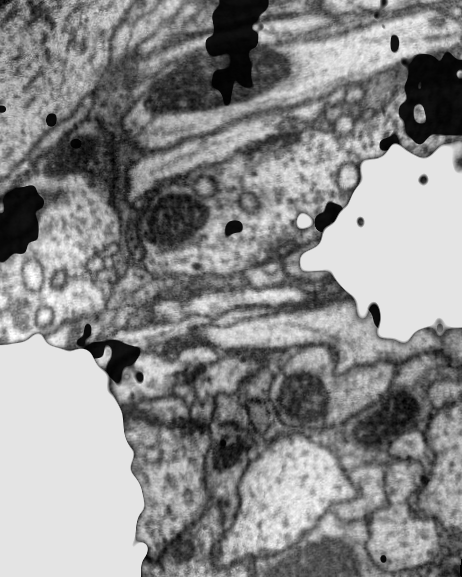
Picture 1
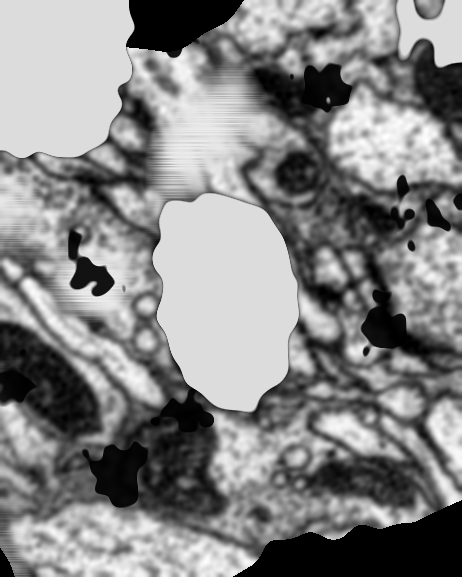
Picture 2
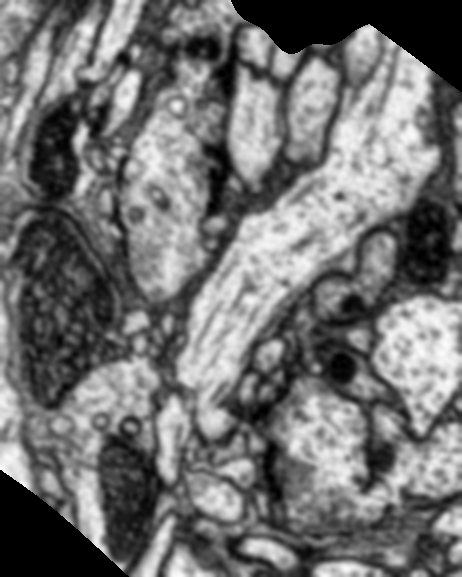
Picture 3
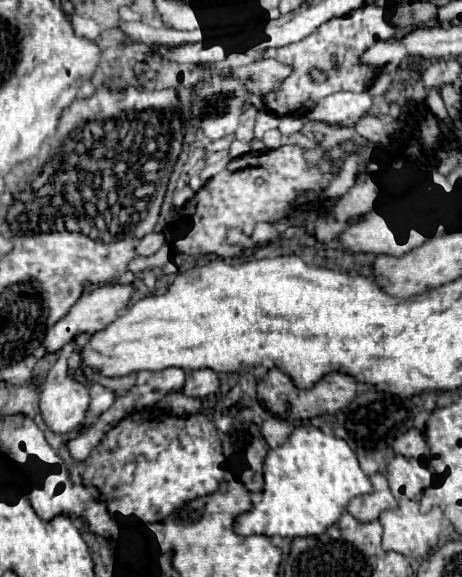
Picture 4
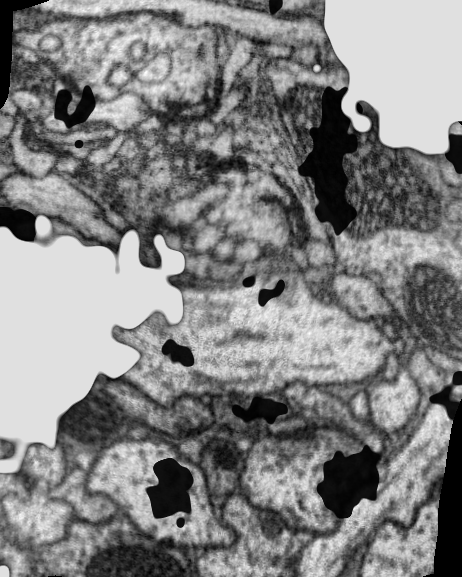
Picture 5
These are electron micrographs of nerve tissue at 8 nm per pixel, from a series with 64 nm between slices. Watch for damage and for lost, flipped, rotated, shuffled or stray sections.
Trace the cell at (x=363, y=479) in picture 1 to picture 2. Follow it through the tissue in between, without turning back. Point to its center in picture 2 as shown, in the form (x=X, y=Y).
(x=360, y=68)

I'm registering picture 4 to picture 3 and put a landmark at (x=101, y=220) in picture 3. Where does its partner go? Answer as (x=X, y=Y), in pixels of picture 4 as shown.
(x=192, y=166)

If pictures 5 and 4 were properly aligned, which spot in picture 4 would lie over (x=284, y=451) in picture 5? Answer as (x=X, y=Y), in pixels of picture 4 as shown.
(x=180, y=434)

